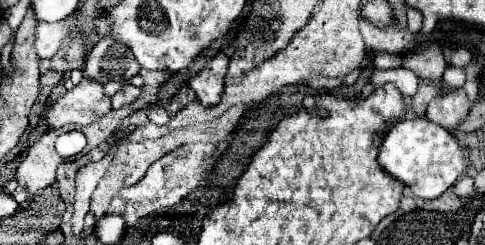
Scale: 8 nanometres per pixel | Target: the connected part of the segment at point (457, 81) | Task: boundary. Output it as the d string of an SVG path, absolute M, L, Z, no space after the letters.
M447 66L447 68L445 68L445 74L443 74L443 80L445 80L449 86L461 88L461 86L465 84L465 70L463 70L463 68L457 68L457 66Z

